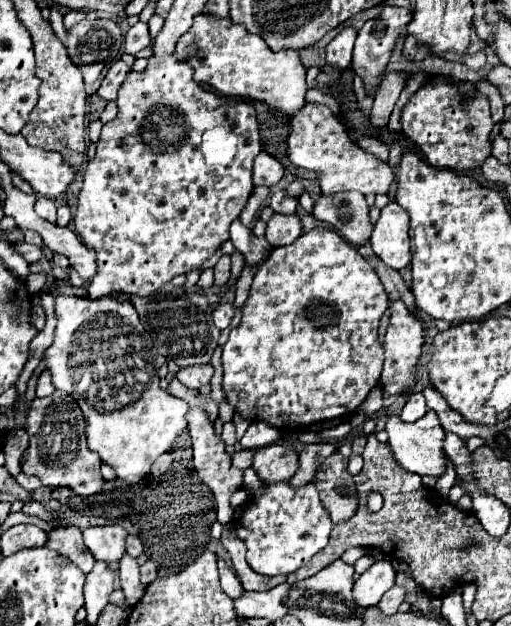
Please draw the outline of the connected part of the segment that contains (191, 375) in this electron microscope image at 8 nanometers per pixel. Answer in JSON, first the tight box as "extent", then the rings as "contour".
{"extent":[165,363,213,389],"contour":[[[209,363],[205,365],[189,365],[189,367],[180,368],[175,373],[169,372],[165,379],[170,383],[172,379],[177,378],[185,387],[189,389],[199,389],[207,385],[213,377],[213,367]]]}

